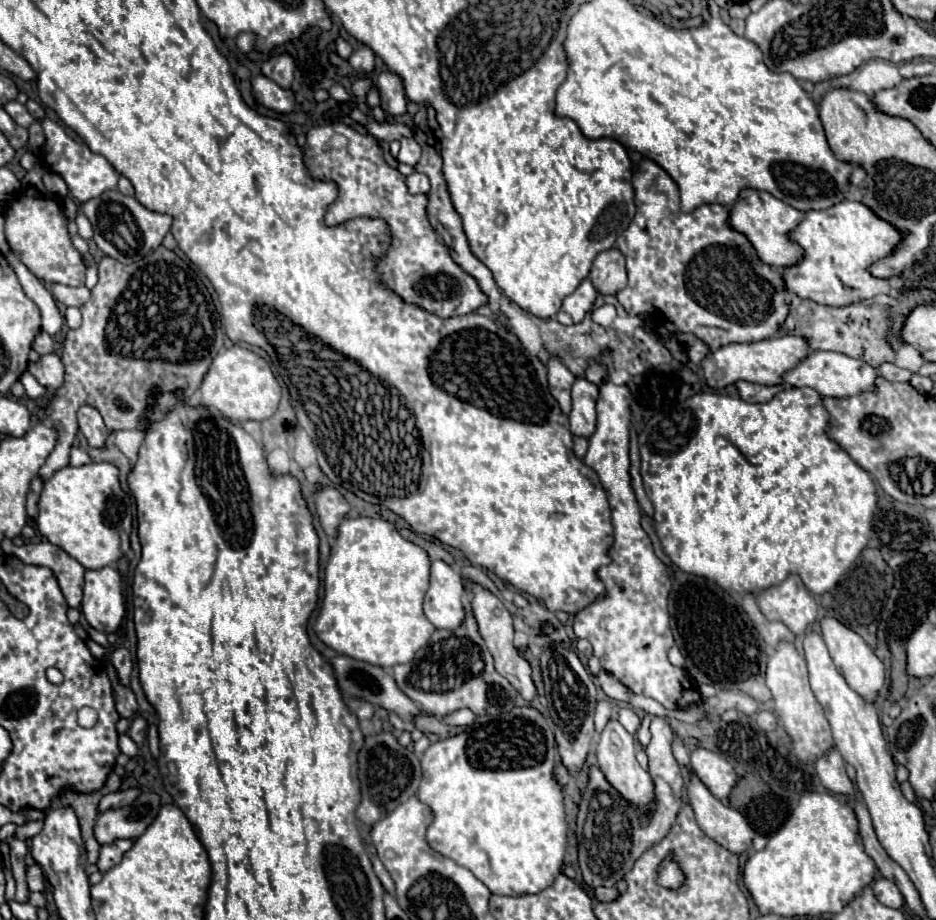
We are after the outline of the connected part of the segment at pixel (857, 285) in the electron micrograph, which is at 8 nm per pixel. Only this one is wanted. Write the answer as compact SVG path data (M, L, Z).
M843 200L825 210L807 210L797 228L789 232L789 240L803 248L803 260L783 268L781 278L785 288L795 292L799 298L831 306L843 306L861 298L885 294L889 282L873 278L867 268L883 256L889 256L901 236L903 234L891 228L891 224L871 216L871 210L861 202Z

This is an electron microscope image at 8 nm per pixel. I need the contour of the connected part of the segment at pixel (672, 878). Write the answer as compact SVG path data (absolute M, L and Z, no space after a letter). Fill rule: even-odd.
M669 854L657 868L657 884L667 888L667 890L679 890L685 884L685 874L679 866L679 862L675 862L675 856Z

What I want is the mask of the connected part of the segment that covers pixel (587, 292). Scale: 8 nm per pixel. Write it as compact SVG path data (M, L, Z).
M589 278L583 280L583 284L563 300L563 306L557 314L557 322L565 324L565 326L583 322L583 318L593 310L595 298L597 298L597 290L593 288L591 280Z

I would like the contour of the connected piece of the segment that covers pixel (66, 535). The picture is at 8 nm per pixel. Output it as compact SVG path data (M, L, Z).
M91 462L85 466L65 466L57 470L45 482L37 506L37 530L41 536L63 548L87 570L99 570L115 564L123 556L123 548L129 548L131 500L123 492L119 468L113 464Z

